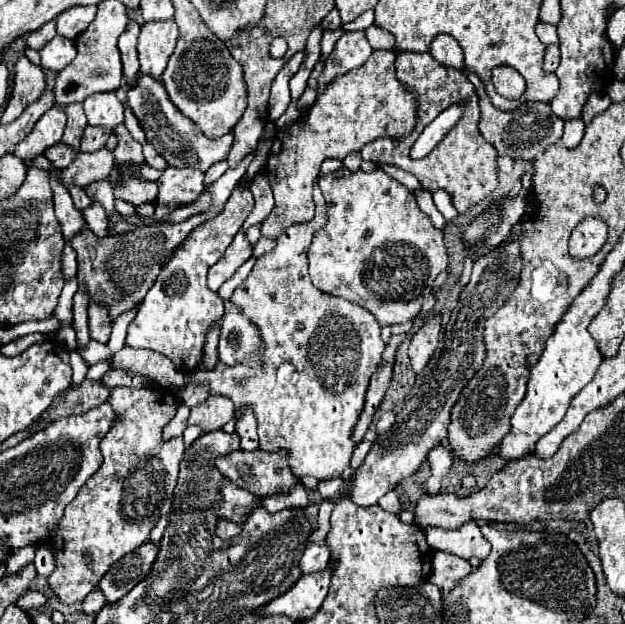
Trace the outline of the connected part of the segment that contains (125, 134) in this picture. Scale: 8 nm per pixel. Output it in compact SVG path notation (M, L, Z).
M121 123L121 125L113 127L113 133L117 137L117 146L114 150L115 162L118 165L141 163L143 161L141 145L131 137L131 133L127 131L127 127Z

